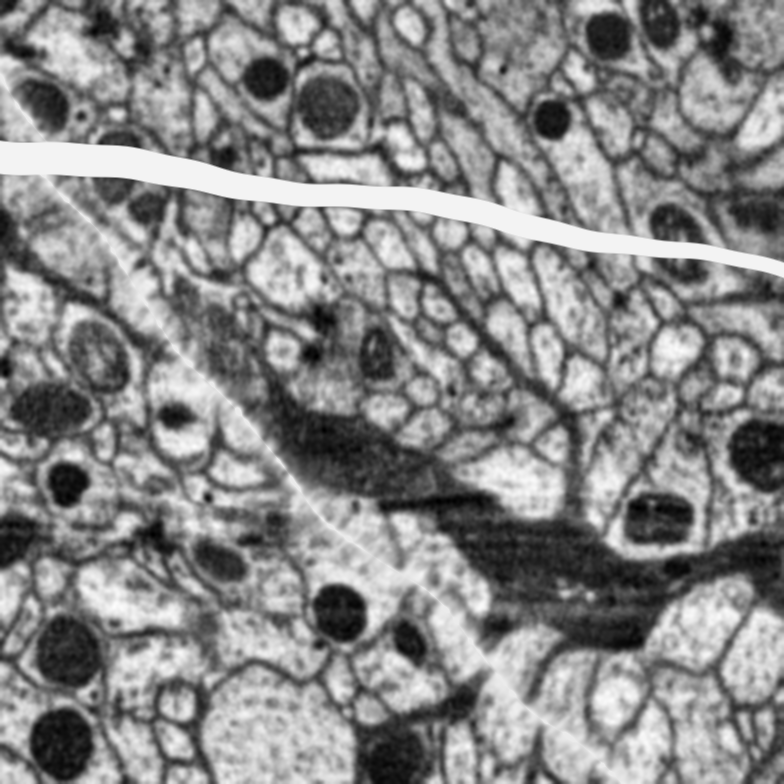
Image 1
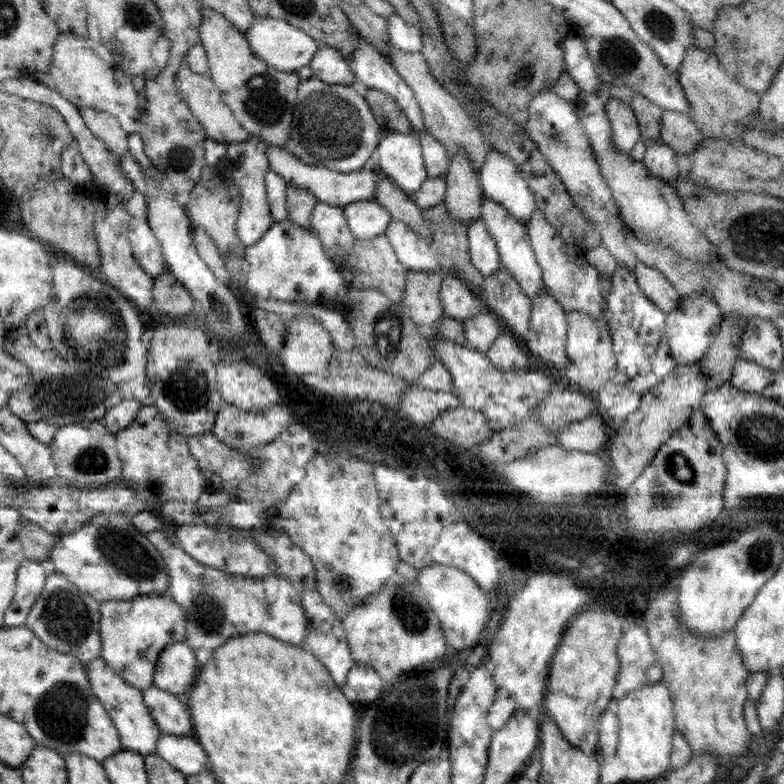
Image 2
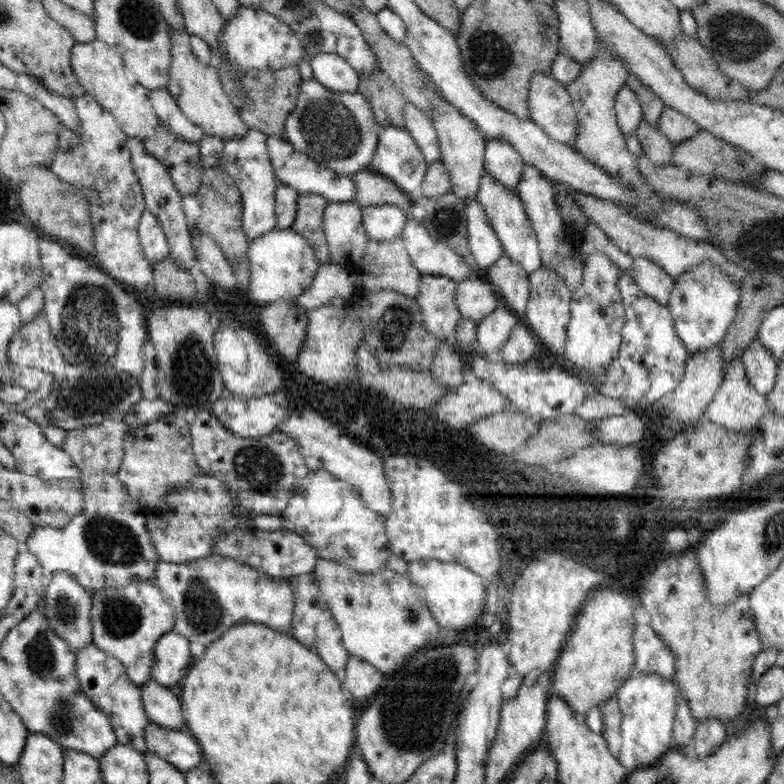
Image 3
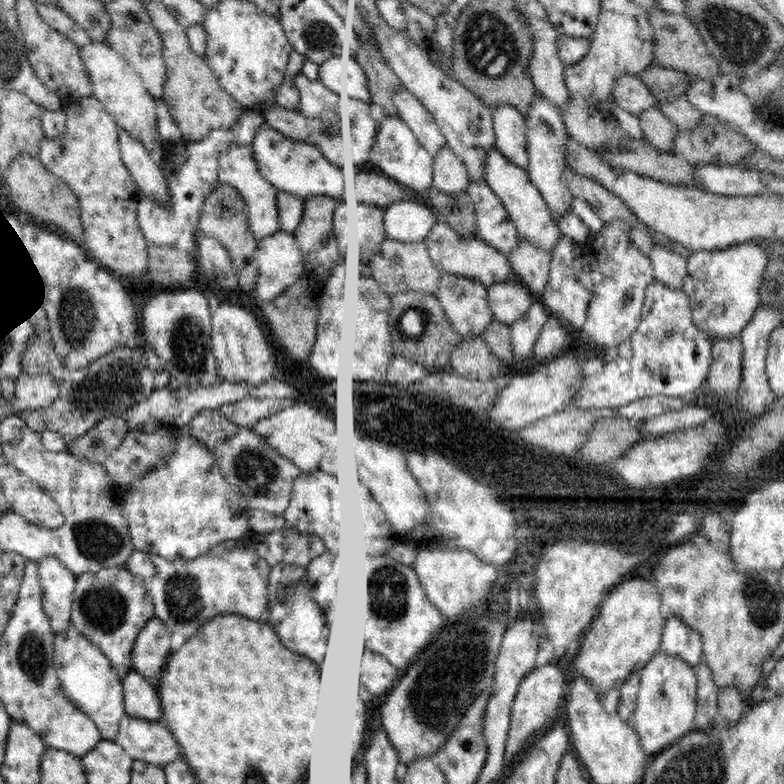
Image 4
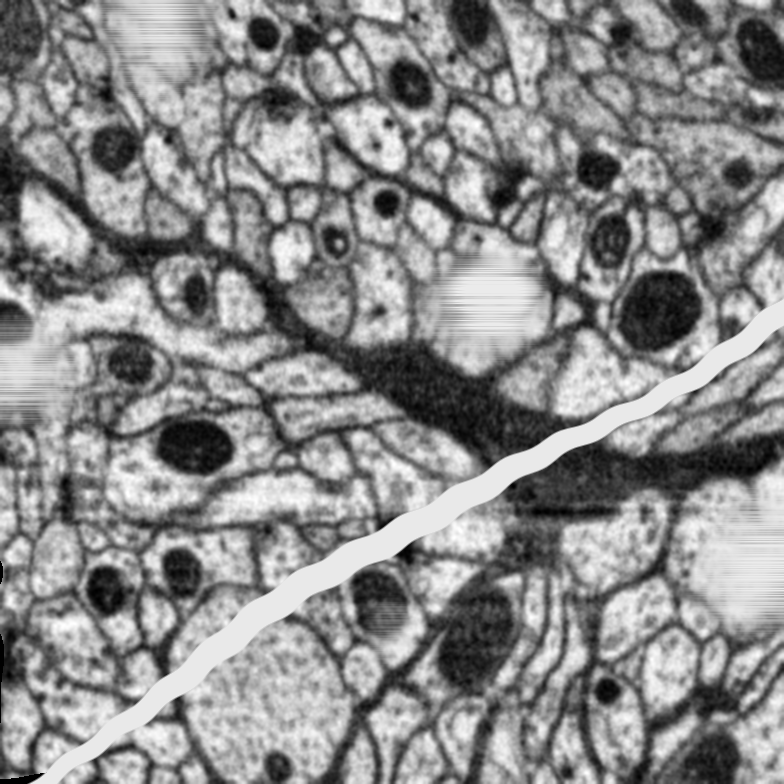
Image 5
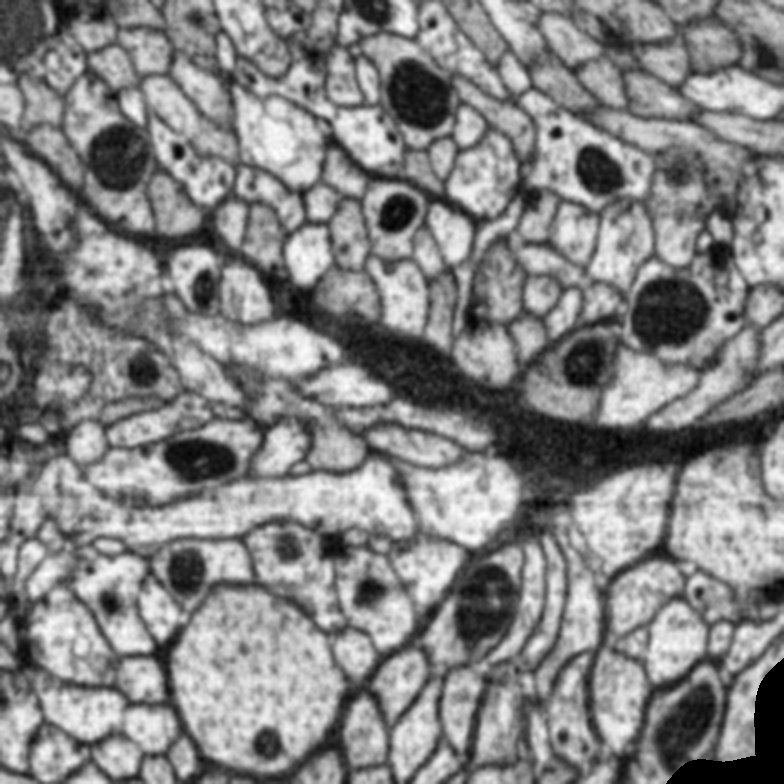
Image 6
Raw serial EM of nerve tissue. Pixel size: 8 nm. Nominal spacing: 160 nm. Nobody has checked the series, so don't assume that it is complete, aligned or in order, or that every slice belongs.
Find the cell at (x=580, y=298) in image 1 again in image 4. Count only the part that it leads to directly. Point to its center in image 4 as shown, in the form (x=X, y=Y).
(x=546, y=132)

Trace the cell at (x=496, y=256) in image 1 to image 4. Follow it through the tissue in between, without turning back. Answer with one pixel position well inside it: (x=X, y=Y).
(x=527, y=209)

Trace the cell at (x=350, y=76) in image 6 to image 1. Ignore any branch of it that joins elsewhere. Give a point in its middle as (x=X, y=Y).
(x=330, y=112)

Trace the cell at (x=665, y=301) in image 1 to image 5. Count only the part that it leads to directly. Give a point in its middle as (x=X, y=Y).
(x=663, y=237)

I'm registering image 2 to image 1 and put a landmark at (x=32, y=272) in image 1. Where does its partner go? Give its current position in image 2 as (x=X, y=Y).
(x=31, y=254)

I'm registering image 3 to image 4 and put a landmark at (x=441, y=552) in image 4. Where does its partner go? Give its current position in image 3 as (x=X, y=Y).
(x=428, y=552)

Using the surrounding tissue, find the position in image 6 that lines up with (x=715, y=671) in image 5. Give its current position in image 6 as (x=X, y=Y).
(x=712, y=666)

